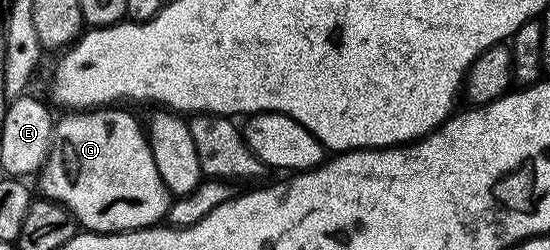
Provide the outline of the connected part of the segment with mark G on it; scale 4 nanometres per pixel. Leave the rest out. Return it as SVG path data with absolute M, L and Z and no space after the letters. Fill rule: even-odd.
M107 108L90 112L85 116L66 116L56 126L56 149L51 153L44 173L41 175L42 190L47 199L61 202L74 213L79 227L91 234L133 234L136 230L157 227L170 210L172 195L153 159L150 140L141 126L122 108Z

